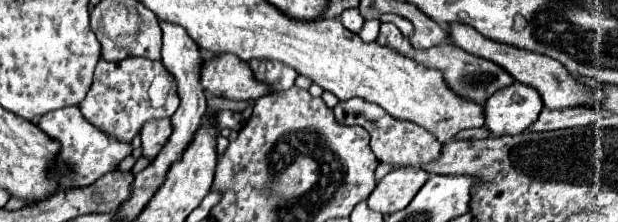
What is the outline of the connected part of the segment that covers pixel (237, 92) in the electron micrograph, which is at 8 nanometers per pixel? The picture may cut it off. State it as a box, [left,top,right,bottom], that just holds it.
[202,53,270,101]

